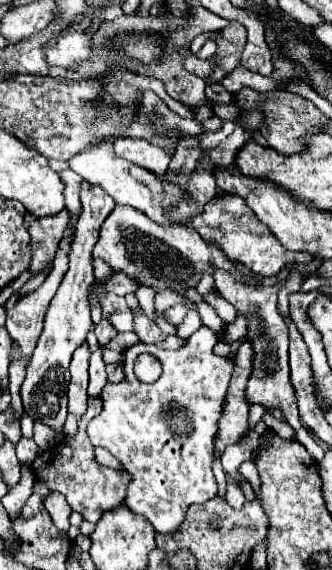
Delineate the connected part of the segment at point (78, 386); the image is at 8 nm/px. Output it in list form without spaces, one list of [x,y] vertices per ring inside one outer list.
[[[83,344],[83,346],[79,346],[79,350],[75,350],[75,356],[69,366],[69,372],[71,372],[71,382],[69,382],[69,392],[67,392],[69,414],[67,414],[67,420],[63,426],[63,432],[67,436],[75,436],[77,422],[87,410],[87,400],[89,400],[89,396],[87,396],[87,380],[89,380],[87,366],[89,366],[89,348],[87,348],[87,344]]]

